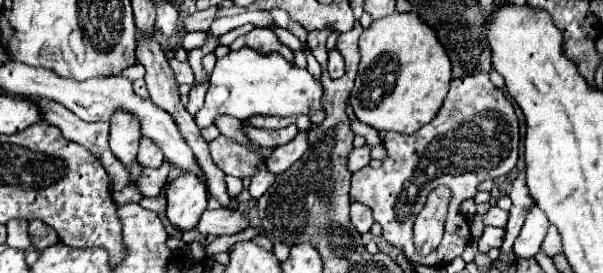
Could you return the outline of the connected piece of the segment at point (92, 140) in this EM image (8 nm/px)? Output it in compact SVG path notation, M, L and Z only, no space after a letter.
M33 98L33 100L37 100L37 104L43 108L45 122L57 126L67 140L85 146L101 160L101 164L105 166L111 178L113 192L119 192L121 188L127 186L129 174L109 148L109 136L107 136L109 122L85 122L85 120L79 120L79 116L75 116L71 110L67 110L65 106L57 102L39 100L39 98Z

